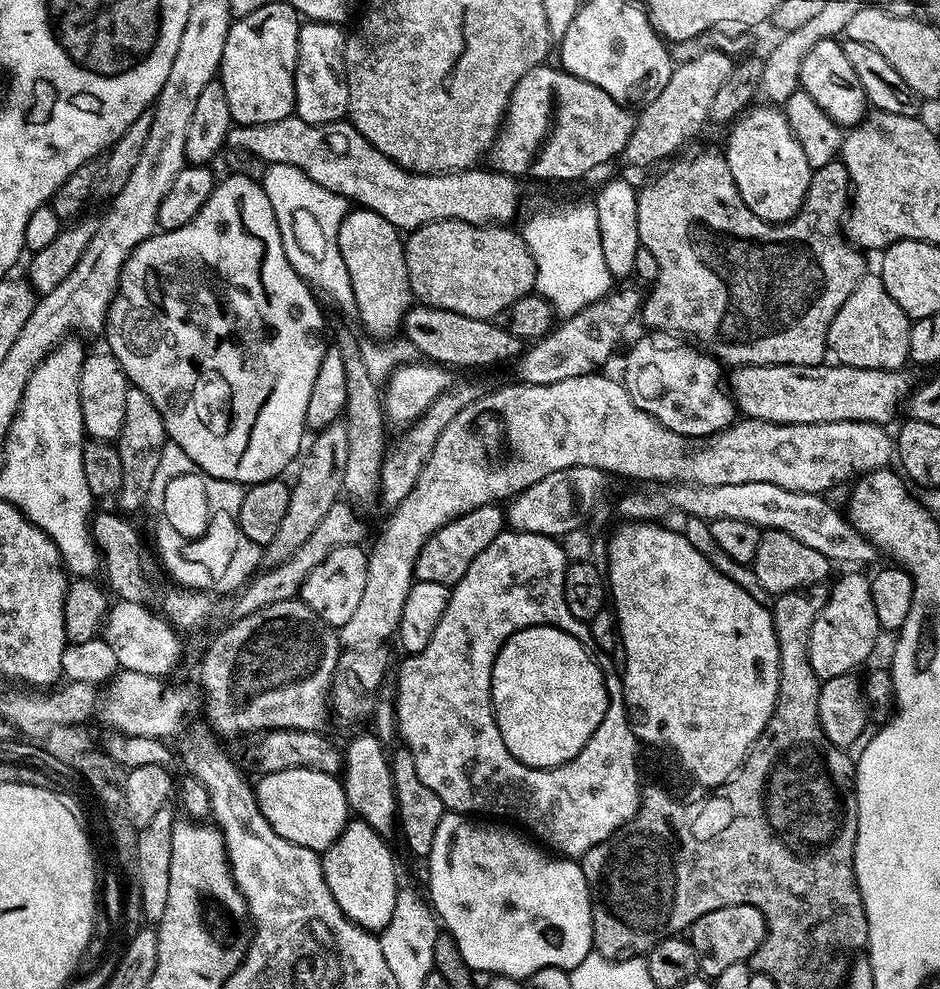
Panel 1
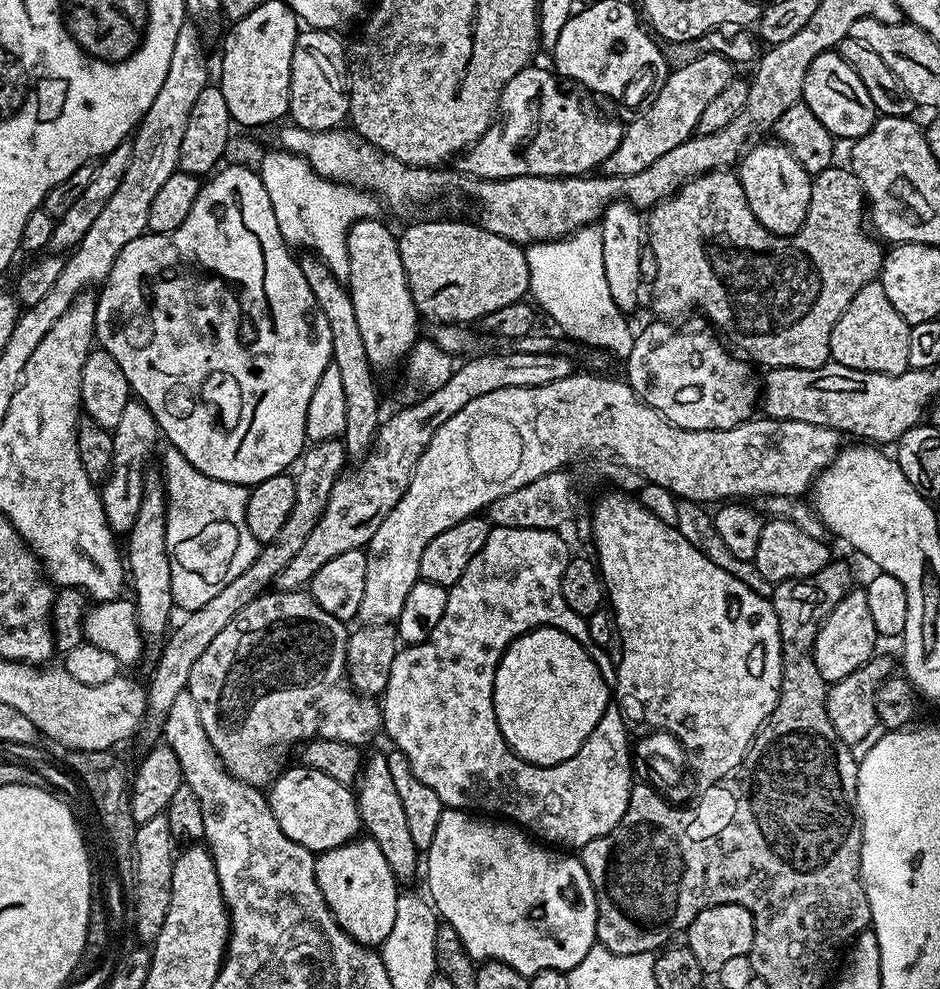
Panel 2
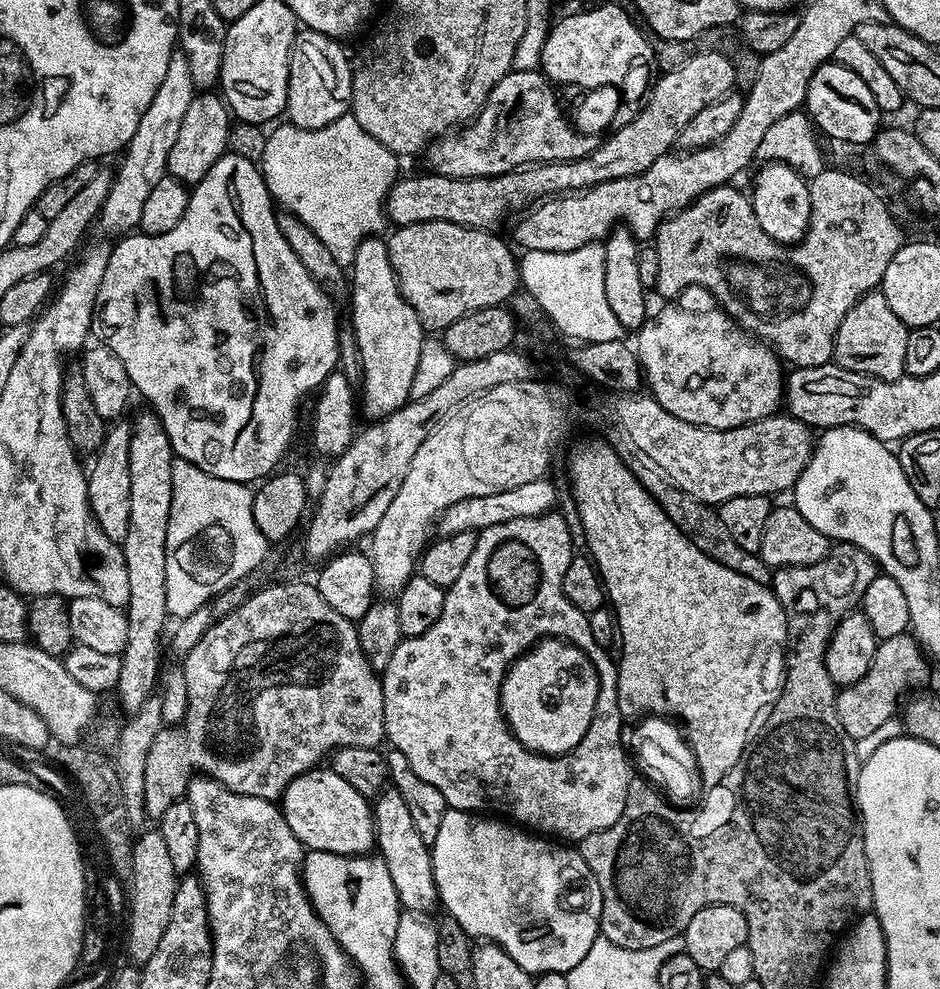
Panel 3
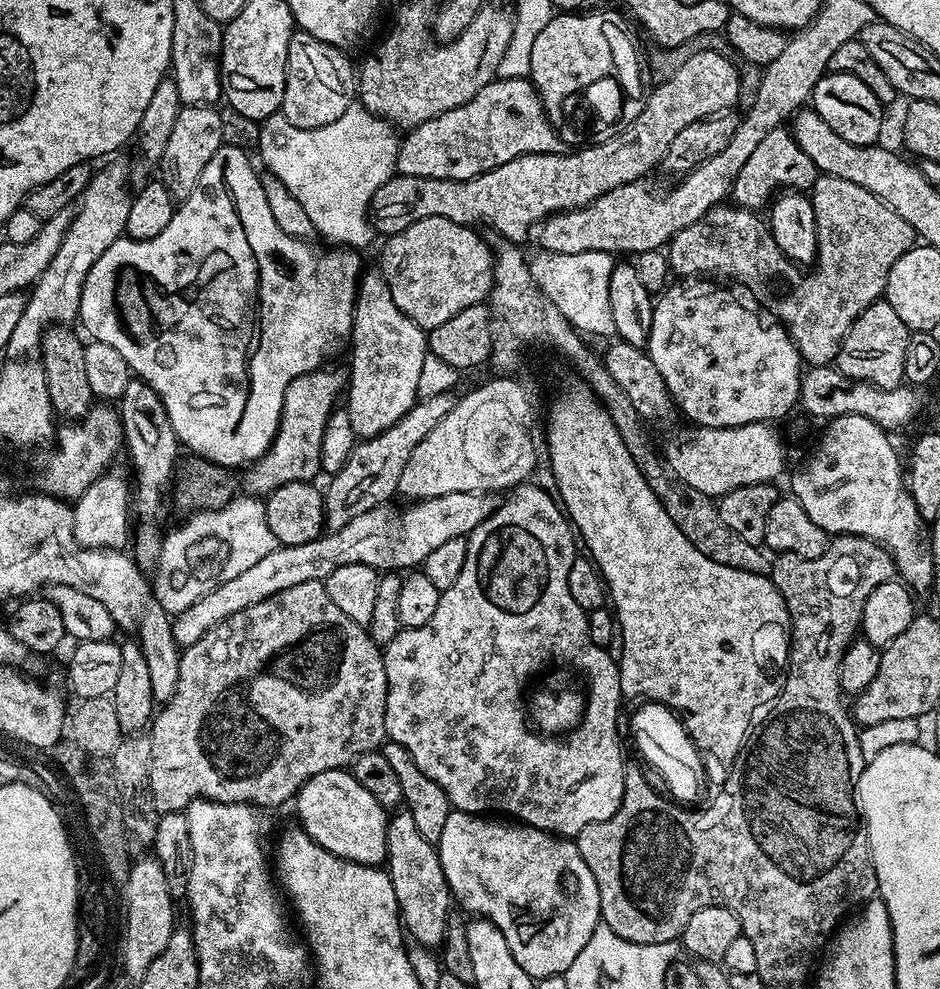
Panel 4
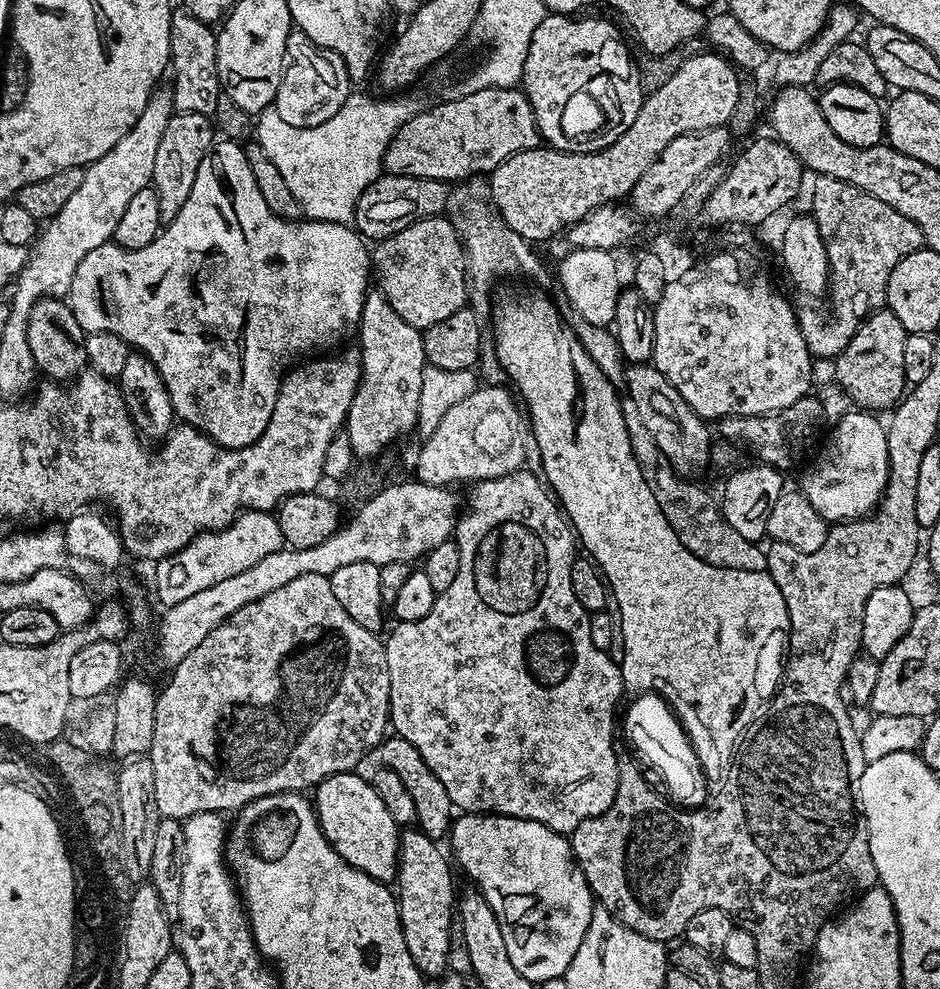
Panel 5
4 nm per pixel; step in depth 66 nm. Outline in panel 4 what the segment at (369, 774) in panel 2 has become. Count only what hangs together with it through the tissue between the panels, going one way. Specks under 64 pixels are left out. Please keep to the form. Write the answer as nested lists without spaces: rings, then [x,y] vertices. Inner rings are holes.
[[[396,810],[391,813],[386,838],[386,871],[394,886],[394,898],[400,907],[401,925],[411,939],[413,936],[412,940],[417,945],[431,950],[439,949],[446,934],[448,913],[454,908],[454,897],[451,887],[446,882],[446,874],[442,870],[437,845],[422,838],[414,818],[410,818],[407,810]]]

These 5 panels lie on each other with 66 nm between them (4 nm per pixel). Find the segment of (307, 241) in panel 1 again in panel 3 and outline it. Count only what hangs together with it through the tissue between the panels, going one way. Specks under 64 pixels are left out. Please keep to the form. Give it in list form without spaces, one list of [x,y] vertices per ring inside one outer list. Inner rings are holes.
[[[345,114],[324,128],[295,128],[291,122],[284,122],[281,128],[269,131],[258,167],[273,201],[309,227],[326,244],[336,263],[351,266],[358,245],[386,224],[384,199],[398,179],[396,163],[396,153],[382,146],[378,138],[366,134],[353,116]]]

